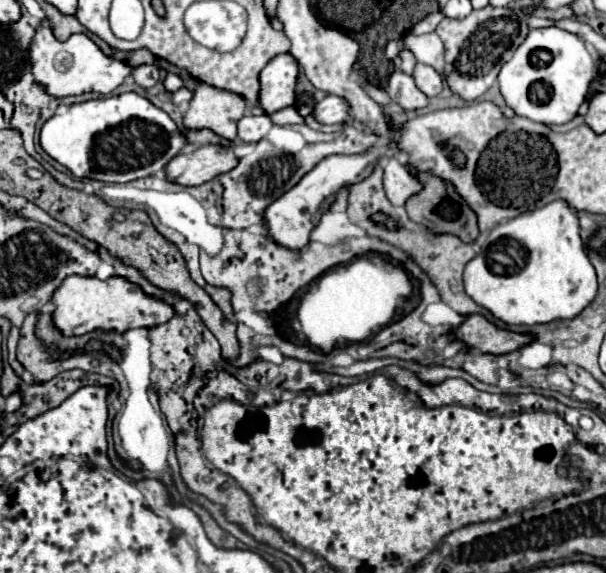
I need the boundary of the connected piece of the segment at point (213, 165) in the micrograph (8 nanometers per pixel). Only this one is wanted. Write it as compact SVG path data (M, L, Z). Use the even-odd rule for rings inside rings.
M202 145L188 155L178 155L166 167L168 179L180 185L202 185L238 165L238 157L224 145Z

